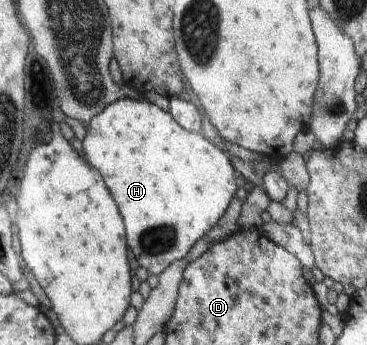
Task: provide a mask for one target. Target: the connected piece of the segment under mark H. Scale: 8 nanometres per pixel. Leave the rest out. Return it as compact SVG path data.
M122 98L105 107L89 121L79 151L101 173L123 217L128 247L139 265L152 275L159 276L170 264L186 258L198 239L218 223L238 189L237 172L224 150L200 133L186 131L170 112L148 100Z

